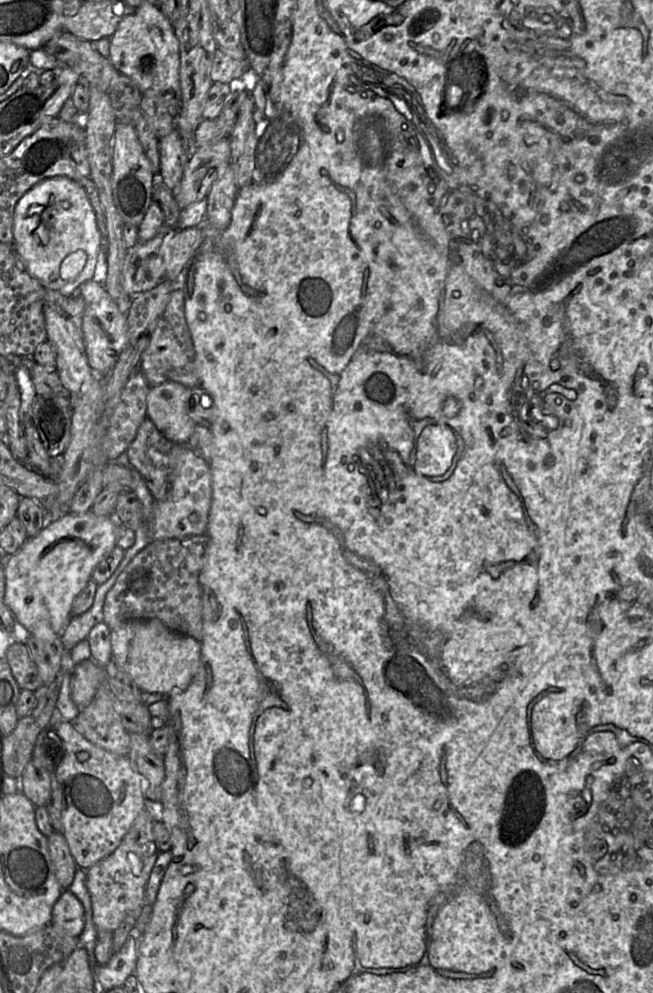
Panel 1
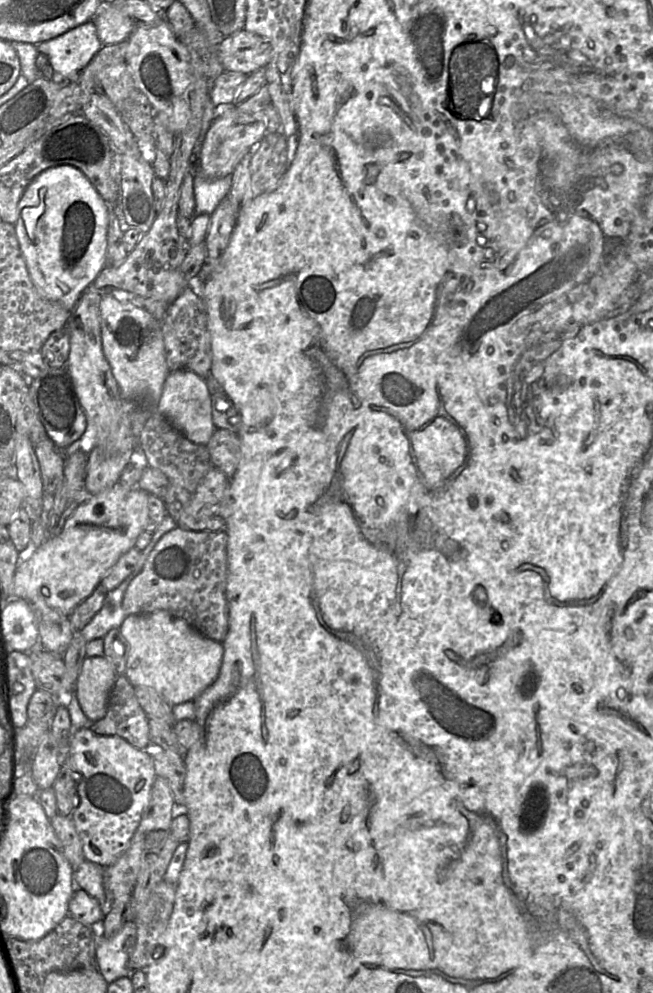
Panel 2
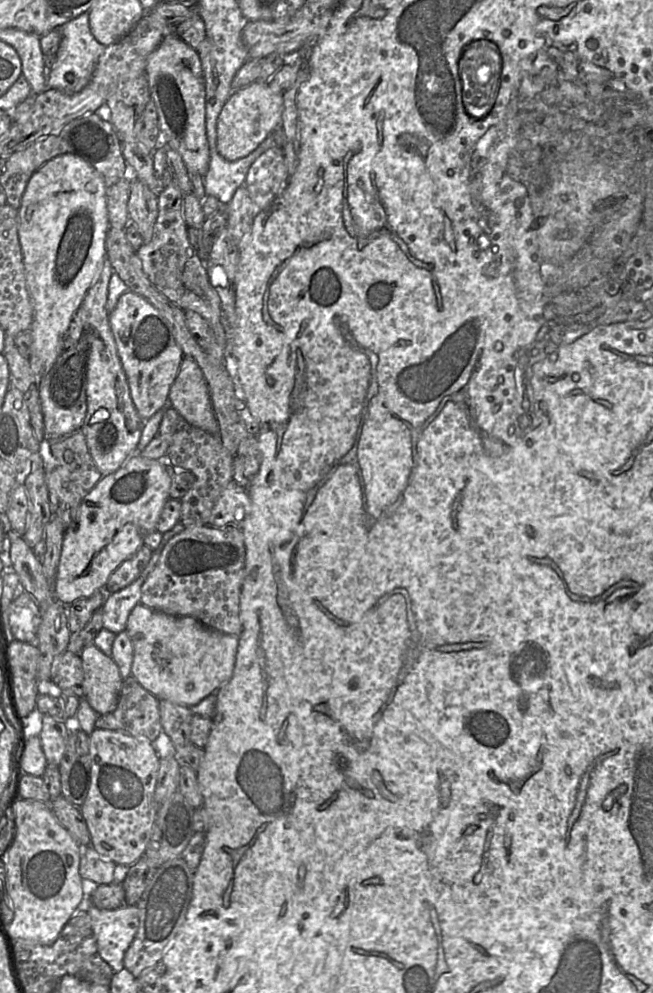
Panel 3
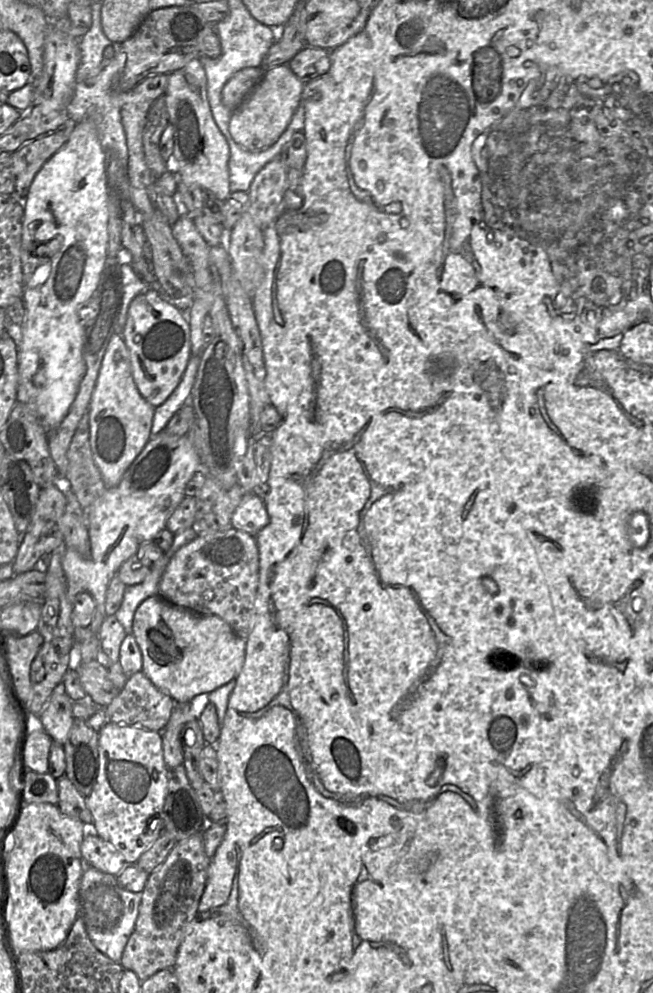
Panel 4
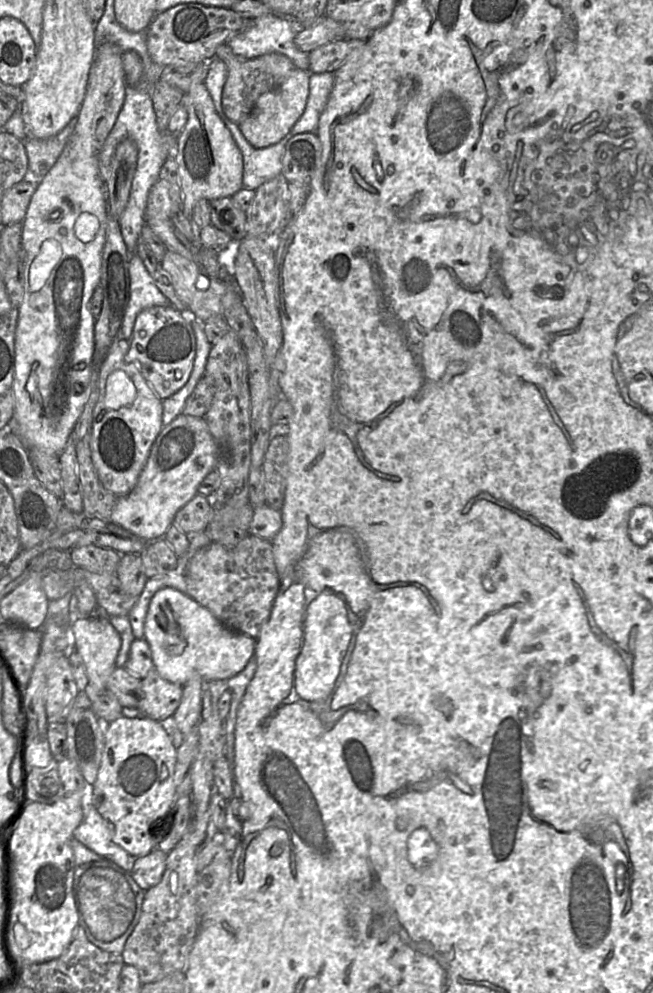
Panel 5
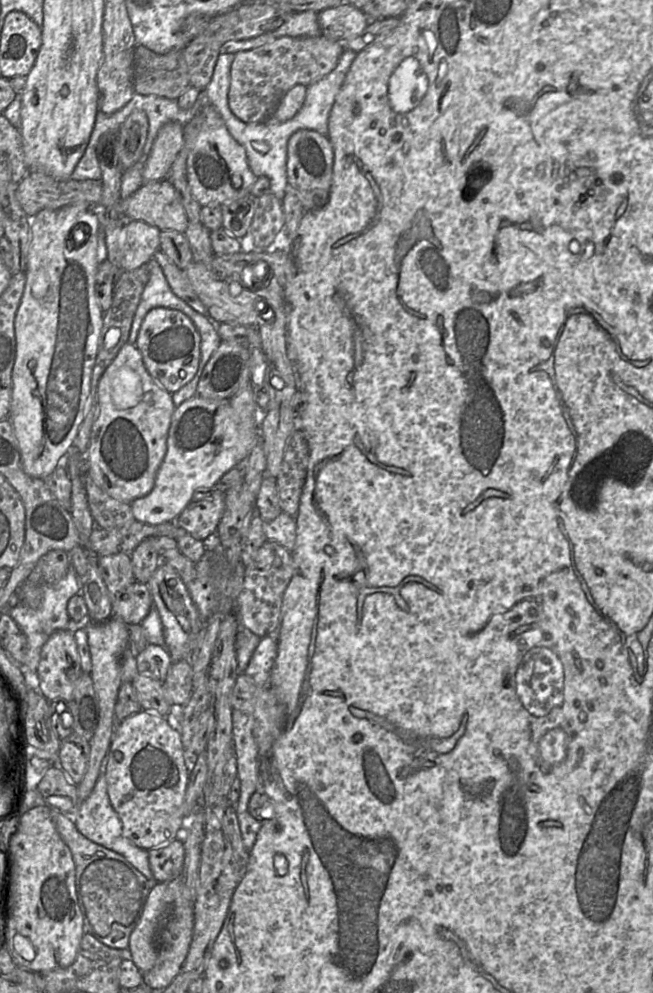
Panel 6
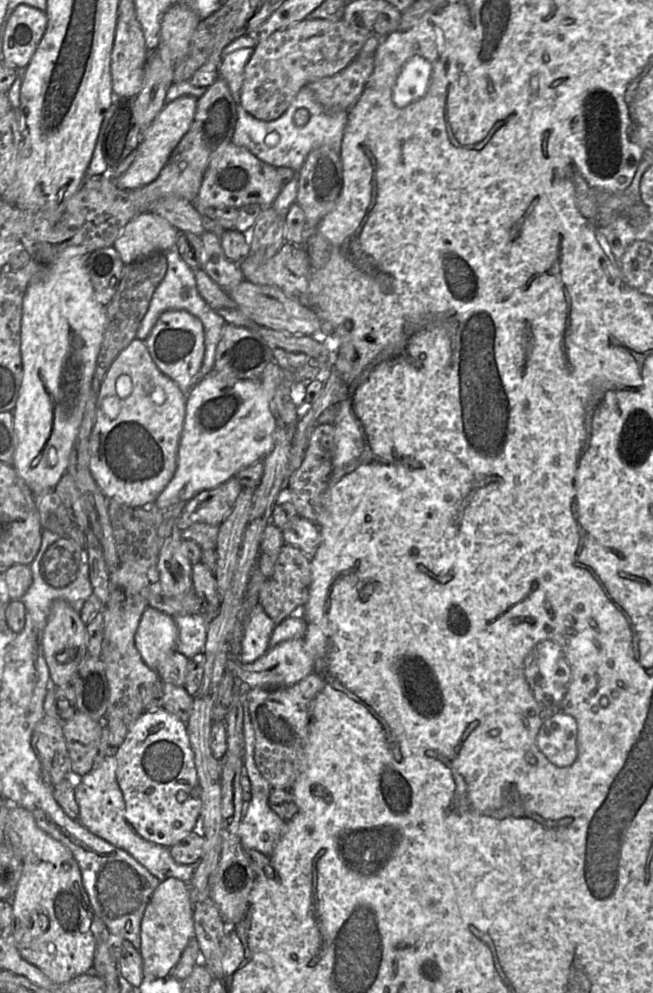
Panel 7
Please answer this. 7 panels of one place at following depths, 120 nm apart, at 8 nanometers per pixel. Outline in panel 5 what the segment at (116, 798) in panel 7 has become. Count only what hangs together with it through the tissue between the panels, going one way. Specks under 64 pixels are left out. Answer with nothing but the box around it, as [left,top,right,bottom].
[73,804,137,872]

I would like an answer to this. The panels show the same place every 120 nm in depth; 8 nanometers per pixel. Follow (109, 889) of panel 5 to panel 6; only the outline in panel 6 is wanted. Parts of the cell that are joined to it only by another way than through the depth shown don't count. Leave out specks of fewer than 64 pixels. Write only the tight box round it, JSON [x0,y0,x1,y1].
[51,809,157,950]

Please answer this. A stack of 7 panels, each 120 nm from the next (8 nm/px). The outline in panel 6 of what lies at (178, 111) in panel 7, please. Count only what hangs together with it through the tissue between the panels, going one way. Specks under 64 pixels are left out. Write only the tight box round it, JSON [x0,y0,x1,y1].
[144,122,184,184]

